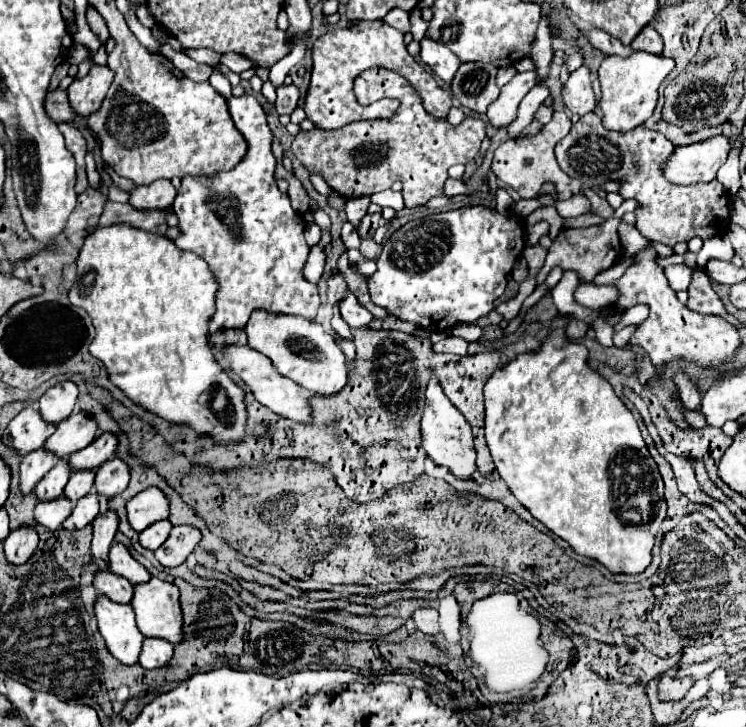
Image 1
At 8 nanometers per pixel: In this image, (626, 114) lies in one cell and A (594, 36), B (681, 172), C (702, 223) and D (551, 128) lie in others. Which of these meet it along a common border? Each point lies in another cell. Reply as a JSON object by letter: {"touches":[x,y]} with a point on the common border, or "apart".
{"A":{"touches":[619,54]},"B":"apart","C":{"touches":[614,129]},"D":"apart"}

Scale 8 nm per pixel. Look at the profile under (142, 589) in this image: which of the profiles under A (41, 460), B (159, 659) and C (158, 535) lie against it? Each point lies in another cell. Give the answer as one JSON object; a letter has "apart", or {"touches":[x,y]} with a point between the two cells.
{"A":"apart","B":{"touches":[160,638]},"C":"apart"}

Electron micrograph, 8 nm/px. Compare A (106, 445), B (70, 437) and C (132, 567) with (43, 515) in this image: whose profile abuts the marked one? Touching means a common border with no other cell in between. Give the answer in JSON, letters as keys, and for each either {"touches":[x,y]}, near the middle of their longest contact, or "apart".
{"A":"apart","B":"apart","C":"apart"}

